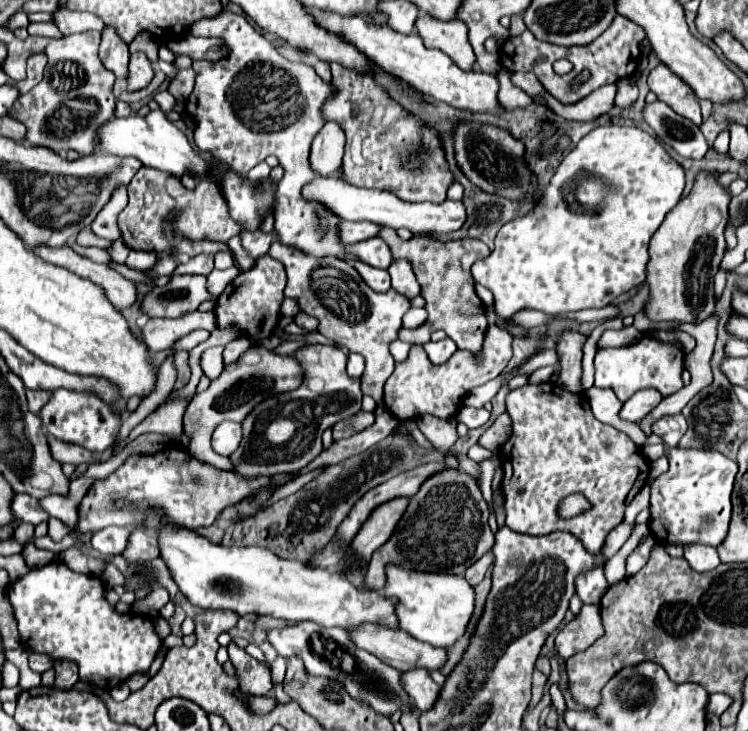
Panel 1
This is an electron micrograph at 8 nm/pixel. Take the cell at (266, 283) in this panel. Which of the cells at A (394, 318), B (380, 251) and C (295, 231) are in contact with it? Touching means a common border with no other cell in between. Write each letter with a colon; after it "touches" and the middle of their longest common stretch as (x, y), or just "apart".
A: touches (284, 271)
B: apart
C: apart

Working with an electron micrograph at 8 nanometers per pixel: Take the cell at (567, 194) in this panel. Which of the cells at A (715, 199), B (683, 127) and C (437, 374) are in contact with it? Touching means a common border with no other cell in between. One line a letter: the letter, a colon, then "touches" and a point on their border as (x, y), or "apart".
A: touches (653, 235)
B: touches (658, 139)
C: touches (503, 331)

